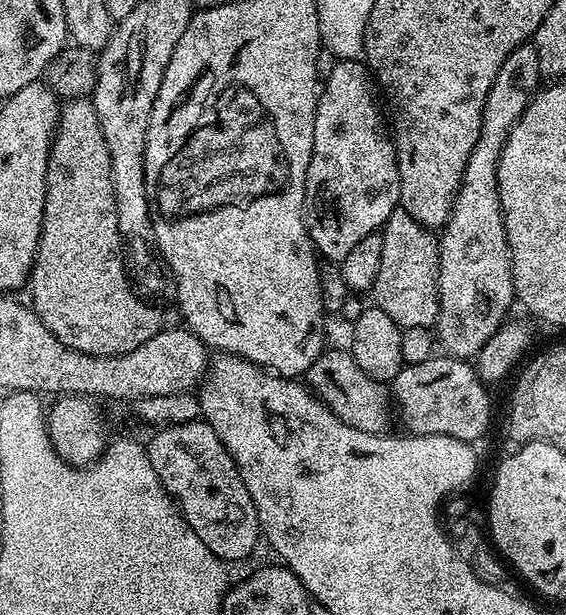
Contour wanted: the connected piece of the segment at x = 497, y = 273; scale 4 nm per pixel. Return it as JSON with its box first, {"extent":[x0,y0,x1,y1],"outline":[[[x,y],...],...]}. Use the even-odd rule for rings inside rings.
{"extent":[436,41,543,360],"outline":[[[533,41],[512,48],[500,64],[500,72],[496,72],[496,84],[492,84],[492,92],[488,92],[488,100],[484,100],[484,116],[480,140],[476,140],[476,148],[472,148],[472,156],[468,156],[468,164],[464,168],[462,183],[454,203],[450,209],[450,219],[441,227],[438,238],[438,295],[440,296],[440,312],[436,323],[436,338],[445,353],[452,358],[470,360],[478,355],[484,344],[507,321],[511,313],[510,305],[515,305],[516,295],[512,280],[512,264],[510,263],[510,245],[506,239],[506,225],[500,204],[498,191],[498,161],[506,143],[506,137],[515,122],[520,120],[524,108],[530,103],[543,81],[540,72],[540,56]]]}

